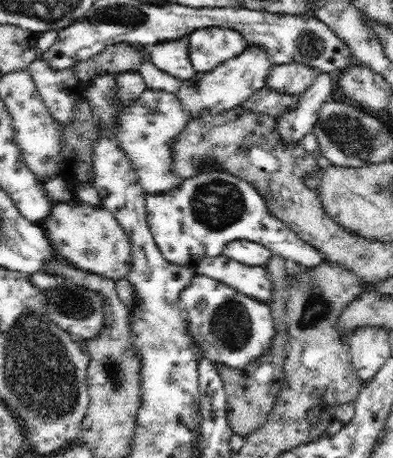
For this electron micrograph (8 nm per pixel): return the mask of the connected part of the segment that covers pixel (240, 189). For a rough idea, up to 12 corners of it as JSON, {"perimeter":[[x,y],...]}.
{"perimeter":[[234,174],[146,192],[160,253],[196,266],[246,239],[288,264],[323,264]]}

